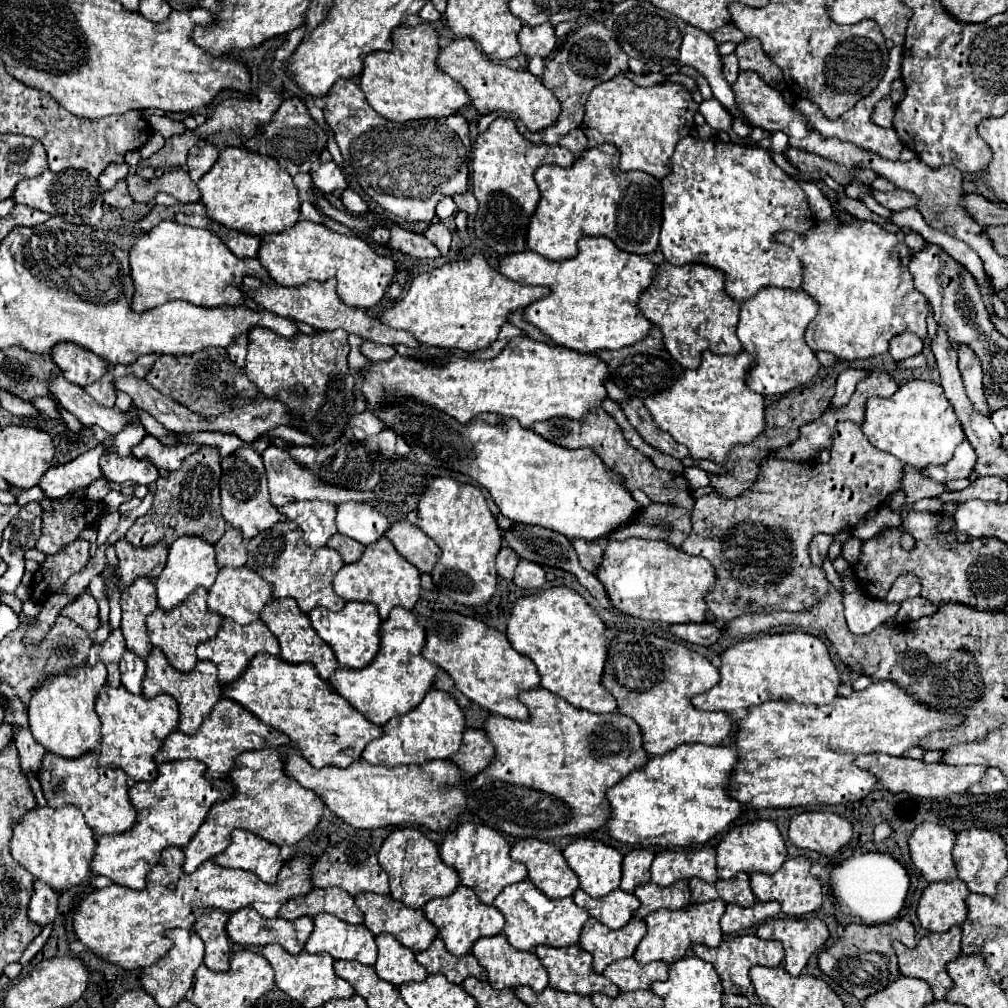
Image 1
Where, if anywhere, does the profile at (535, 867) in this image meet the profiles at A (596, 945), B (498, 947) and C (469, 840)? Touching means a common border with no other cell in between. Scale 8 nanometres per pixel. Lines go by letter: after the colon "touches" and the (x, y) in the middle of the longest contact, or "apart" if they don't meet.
A: apart
B: apart
C: touches (518, 861)

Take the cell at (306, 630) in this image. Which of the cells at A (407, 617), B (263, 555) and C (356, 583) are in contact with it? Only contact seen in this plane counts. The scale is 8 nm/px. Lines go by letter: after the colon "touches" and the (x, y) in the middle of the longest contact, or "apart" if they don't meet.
A: touches (333, 672)
B: touches (295, 603)
C: apart

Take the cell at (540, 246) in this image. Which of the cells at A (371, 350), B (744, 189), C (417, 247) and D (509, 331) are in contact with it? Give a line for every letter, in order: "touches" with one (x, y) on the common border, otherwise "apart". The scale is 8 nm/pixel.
A: apart
B: touches (661, 213)
C: apart
D: apart

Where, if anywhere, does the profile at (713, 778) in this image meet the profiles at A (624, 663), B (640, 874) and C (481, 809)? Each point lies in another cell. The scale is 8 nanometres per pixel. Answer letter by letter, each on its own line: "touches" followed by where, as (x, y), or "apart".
A: touches (685, 744)
B: touches (644, 847)
C: touches (613, 785)

